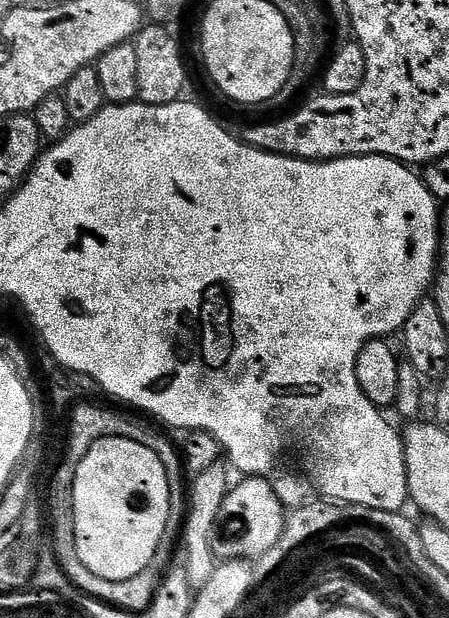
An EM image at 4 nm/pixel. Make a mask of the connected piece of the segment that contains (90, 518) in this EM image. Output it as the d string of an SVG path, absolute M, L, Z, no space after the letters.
M103 436L82 458L74 474L72 521L78 558L90 574L110 582L134 578L146 566L166 534L170 482L158 454L130 438Z

